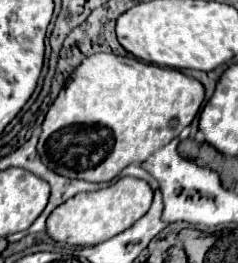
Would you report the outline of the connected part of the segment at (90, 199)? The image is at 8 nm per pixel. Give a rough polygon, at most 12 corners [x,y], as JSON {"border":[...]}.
{"border":[[132,176],[58,206],[46,232],[100,244],[142,218],[152,188]]}

